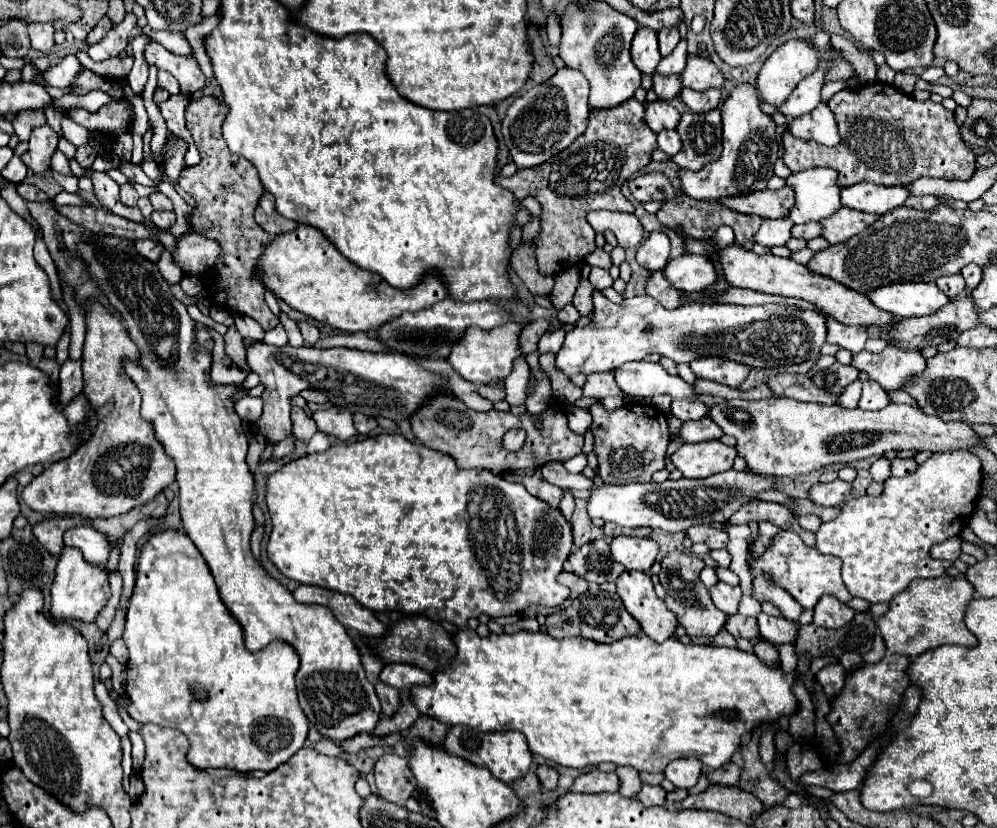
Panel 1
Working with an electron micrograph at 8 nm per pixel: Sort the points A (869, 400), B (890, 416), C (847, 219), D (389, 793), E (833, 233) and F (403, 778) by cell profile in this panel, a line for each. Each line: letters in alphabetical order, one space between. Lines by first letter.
A
B
C E
D F

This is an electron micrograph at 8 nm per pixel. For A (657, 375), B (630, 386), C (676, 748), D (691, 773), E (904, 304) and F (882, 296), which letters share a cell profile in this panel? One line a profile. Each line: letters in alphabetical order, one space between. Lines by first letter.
A B
C
D
E F

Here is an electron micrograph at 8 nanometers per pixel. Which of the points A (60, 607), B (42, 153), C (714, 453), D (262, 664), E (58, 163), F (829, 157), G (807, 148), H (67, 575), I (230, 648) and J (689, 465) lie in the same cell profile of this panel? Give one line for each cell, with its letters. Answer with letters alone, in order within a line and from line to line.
A H
B
C J
D I
E
F G

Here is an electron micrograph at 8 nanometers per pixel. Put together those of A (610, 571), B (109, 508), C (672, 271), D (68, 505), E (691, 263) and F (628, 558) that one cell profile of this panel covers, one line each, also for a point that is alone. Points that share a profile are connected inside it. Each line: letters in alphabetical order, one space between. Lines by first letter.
A
B D
C E
F

